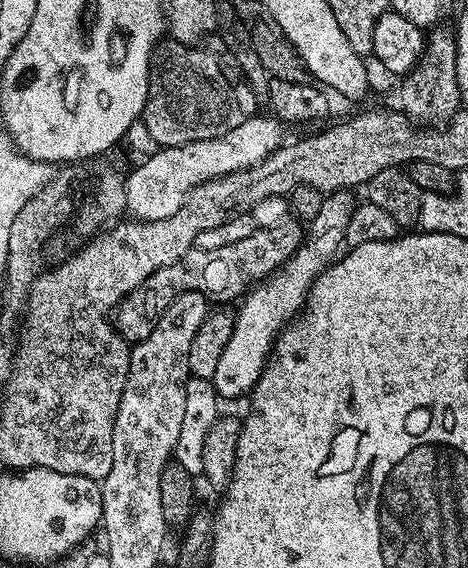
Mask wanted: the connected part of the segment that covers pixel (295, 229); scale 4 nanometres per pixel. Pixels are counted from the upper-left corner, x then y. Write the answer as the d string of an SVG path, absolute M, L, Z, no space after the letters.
M286 223L270 229L257 228L247 235L247 239L239 239L239 243L231 243L231 247L221 247L219 251L194 248L184 263L154 273L121 300L115 310L115 328L124 341L136 343L147 339L161 314L182 290L197 290L214 302L217 300L217 303L236 302L250 286L270 277L276 269L290 261L302 240L302 226Z

